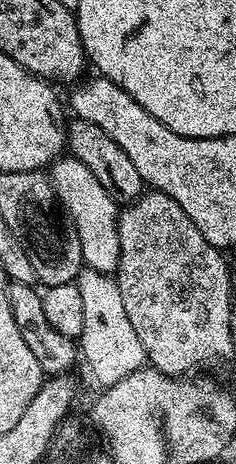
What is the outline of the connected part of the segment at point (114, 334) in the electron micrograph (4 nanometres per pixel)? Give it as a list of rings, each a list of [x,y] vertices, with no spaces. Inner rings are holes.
[[[83,267],[76,281],[80,290],[80,303],[84,305],[84,330],[80,337],[80,356],[90,367],[90,372],[102,383],[109,386],[128,378],[138,368],[147,363],[144,346],[136,338],[132,322],[124,311],[124,301],[120,299],[120,286],[113,275]]]

